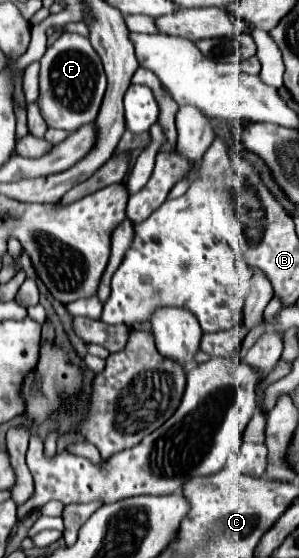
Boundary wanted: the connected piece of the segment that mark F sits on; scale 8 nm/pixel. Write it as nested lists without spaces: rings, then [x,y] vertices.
[[[64,31],[40,59],[40,97],[38,107],[48,127],[68,133],[92,123],[98,115],[106,91],[106,75],[100,55],[90,45],[88,37]]]

